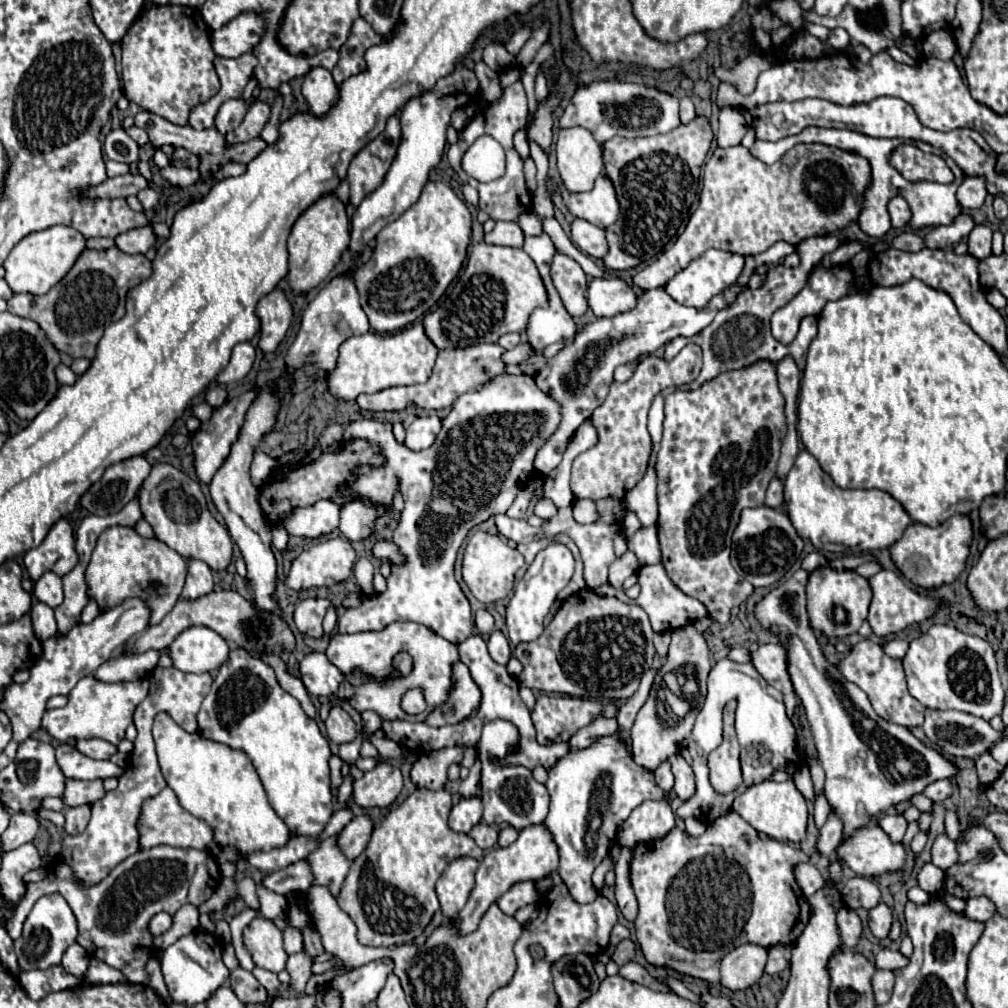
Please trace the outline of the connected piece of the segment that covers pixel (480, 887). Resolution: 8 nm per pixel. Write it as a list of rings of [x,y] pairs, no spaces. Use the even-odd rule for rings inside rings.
[[[529,825],[519,833],[519,839],[509,845],[509,847],[499,847],[499,849],[491,849],[485,853],[483,861],[479,863],[477,875],[475,875],[475,887],[469,895],[467,905],[455,915],[457,919],[457,933],[459,935],[469,935],[479,927],[479,921],[483,917],[483,913],[489,909],[491,903],[495,903],[503,893],[507,893],[515,883],[521,883],[525,879],[529,881],[539,881],[543,877],[547,877],[551,871],[555,871],[559,865],[559,855],[557,855],[557,847],[549,835],[549,831],[545,829],[545,825]]]

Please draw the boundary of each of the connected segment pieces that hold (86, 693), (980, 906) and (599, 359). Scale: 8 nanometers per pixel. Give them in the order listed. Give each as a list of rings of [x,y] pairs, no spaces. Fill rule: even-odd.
[[[87,675],[73,687],[65,707],[45,711],[41,727],[61,743],[69,739],[99,737],[117,745],[121,739],[125,739],[125,729],[133,723],[133,711],[147,697],[147,691],[149,691],[147,677],[139,681],[103,683],[103,681],[95,681],[93,675]]]
[[[973,897],[967,899],[967,909],[965,909],[965,917],[973,919],[973,921],[989,921],[991,917],[995,917],[997,909],[995,905],[991,905],[991,901],[987,901],[987,897]]]
[[[663,287],[639,293],[637,305],[615,317],[601,317],[593,323],[587,323],[555,357],[549,359],[549,365],[537,373],[537,385],[551,393],[563,407],[563,421],[557,433],[537,451],[535,457],[535,471],[547,475],[553,471],[567,449],[567,443],[579,429],[579,425],[591,419],[595,407],[603,403],[603,397],[609,393],[609,385],[613,383],[613,371],[623,363],[637,363],[643,357],[655,353],[659,347],[667,345],[675,337],[693,337],[703,327],[695,319],[699,317],[697,309],[689,309],[679,305]],[[695,321],[695,325],[693,325]],[[687,323],[687,333],[685,333]]]

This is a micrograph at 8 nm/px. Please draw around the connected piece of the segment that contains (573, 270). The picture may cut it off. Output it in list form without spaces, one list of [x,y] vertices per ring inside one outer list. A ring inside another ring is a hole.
[[[555,251],[551,263],[551,279],[571,317],[583,317],[589,307],[585,299],[587,275],[583,273],[581,265],[573,261],[569,255]]]

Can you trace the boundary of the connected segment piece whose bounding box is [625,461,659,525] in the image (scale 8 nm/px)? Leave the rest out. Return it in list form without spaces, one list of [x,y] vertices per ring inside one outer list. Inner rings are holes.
[[[653,461],[649,463],[647,475],[625,495],[625,501],[641,525],[657,525],[657,477]]]

